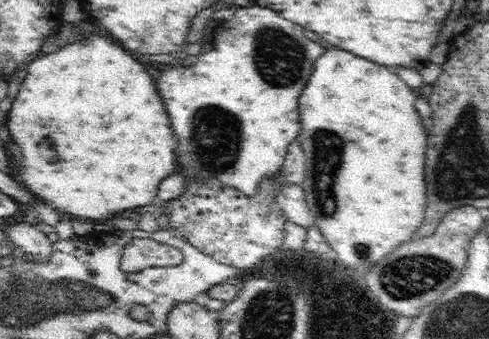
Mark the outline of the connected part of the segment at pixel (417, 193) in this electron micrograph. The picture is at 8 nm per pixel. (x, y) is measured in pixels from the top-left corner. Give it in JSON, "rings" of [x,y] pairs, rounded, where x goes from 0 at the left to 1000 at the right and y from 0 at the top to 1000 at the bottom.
{"rings":[[[677,139],[669,145],[640,198],[640,215],[632,227],[628,257],[620,260],[611,289],[613,324],[613,395],[609,410],[618,422],[626,463],[626,522],[618,555],[626,569],[626,596],[636,619],[642,649],[638,658],[654,676],[665,711],[687,749],[687,764],[714,794],[730,799],[734,811],[746,811],[767,776],[779,770],[791,740],[804,740],[820,717],[836,711],[845,681],[865,658],[865,622],[869,622],[869,534],[865,534],[865,475],[869,475],[869,422],[873,389],[863,372],[863,351],[849,319],[851,268],[828,248],[816,221],[802,204],[773,192],[751,174],[732,168],[716,153]]]}

